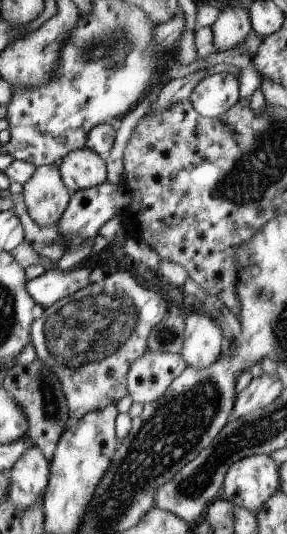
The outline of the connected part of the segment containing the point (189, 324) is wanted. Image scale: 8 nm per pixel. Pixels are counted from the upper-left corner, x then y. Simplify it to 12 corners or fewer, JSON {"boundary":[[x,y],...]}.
{"boundary":[[209,314],[186,318],[180,352],[193,368],[223,358],[223,331]]}

